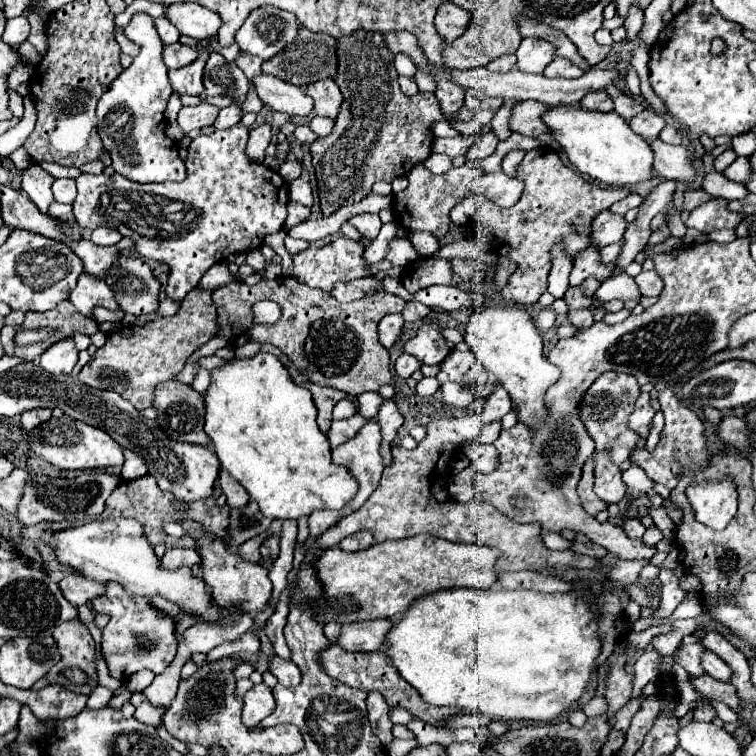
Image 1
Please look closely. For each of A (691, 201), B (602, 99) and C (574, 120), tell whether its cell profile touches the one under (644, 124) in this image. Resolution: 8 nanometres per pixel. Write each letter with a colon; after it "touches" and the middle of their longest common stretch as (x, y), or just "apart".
A: apart
B: apart
C: touches (637, 132)

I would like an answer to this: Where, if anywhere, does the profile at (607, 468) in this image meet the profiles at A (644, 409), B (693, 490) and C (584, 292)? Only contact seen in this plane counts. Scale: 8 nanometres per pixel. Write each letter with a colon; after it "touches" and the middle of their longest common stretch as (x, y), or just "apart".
A: apart
B: apart
C: apart

